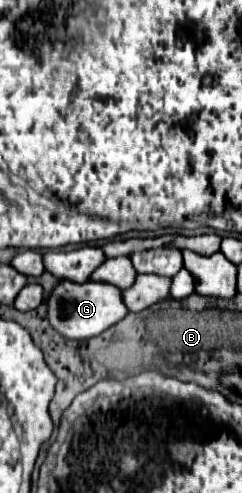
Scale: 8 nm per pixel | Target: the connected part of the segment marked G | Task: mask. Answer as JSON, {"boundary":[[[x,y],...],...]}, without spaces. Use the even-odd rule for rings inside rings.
{"boundary":[[[69,280],[59,282],[59,286],[51,292],[47,300],[47,310],[49,310],[51,326],[59,334],[71,340],[93,338],[105,332],[107,328],[111,328],[113,324],[117,324],[119,320],[123,320],[129,312],[127,306],[123,304],[123,296],[121,296],[121,290],[117,290],[117,286],[109,286],[103,282],[93,282],[93,280],[85,284],[75,284]]]}

